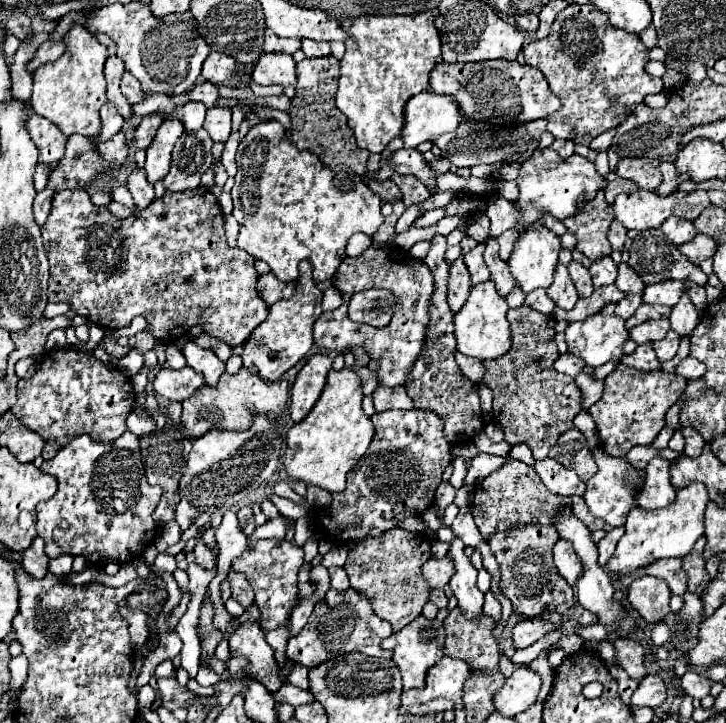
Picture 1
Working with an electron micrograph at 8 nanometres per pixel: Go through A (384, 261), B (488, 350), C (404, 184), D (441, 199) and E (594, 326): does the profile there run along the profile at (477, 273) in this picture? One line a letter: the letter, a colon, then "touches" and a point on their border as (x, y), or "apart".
A: apart
B: touches (481, 283)
C: apart
D: apart
E: apart

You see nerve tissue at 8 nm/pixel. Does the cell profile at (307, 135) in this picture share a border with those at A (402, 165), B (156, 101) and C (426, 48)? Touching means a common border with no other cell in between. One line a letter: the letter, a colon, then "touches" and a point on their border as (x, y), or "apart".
A: apart
B: apart
C: touches (345, 116)

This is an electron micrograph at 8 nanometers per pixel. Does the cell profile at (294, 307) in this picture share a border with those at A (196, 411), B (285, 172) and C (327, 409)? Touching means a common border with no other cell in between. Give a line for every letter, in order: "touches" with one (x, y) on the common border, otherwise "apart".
A: touches (261, 377)
B: touches (311, 270)
C: apart

